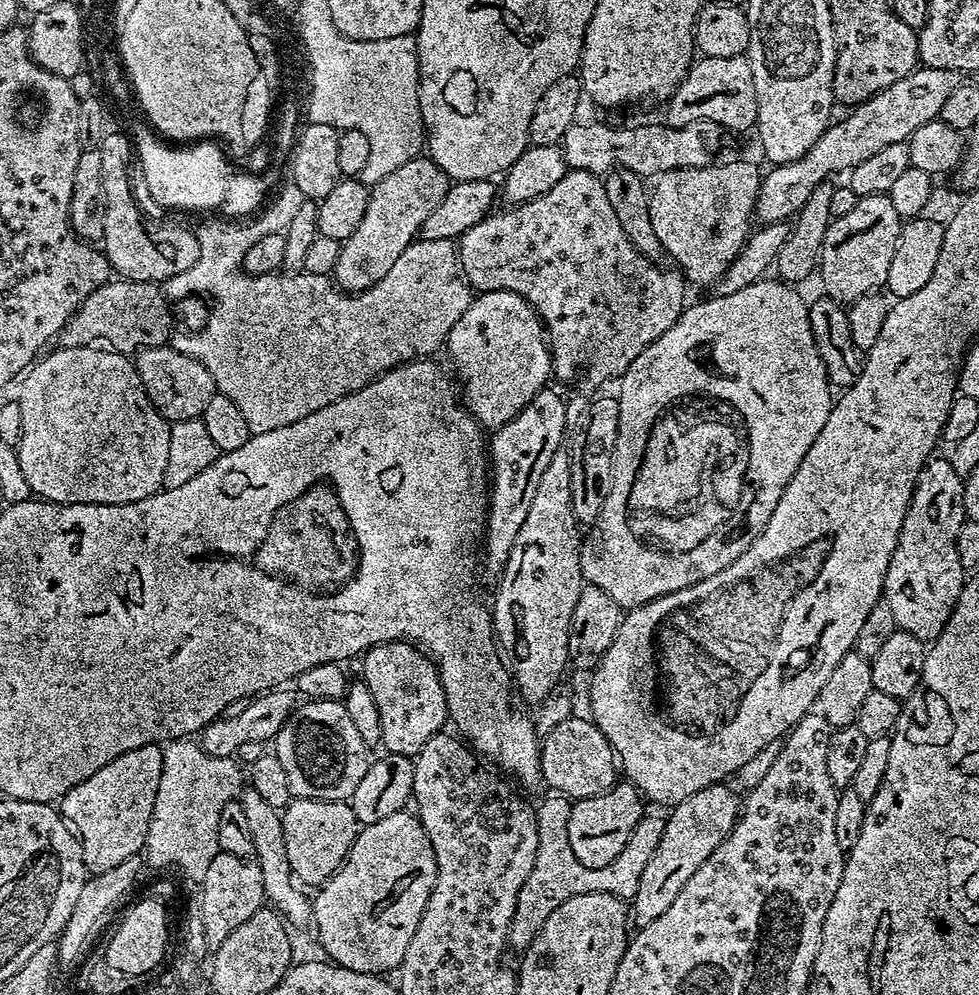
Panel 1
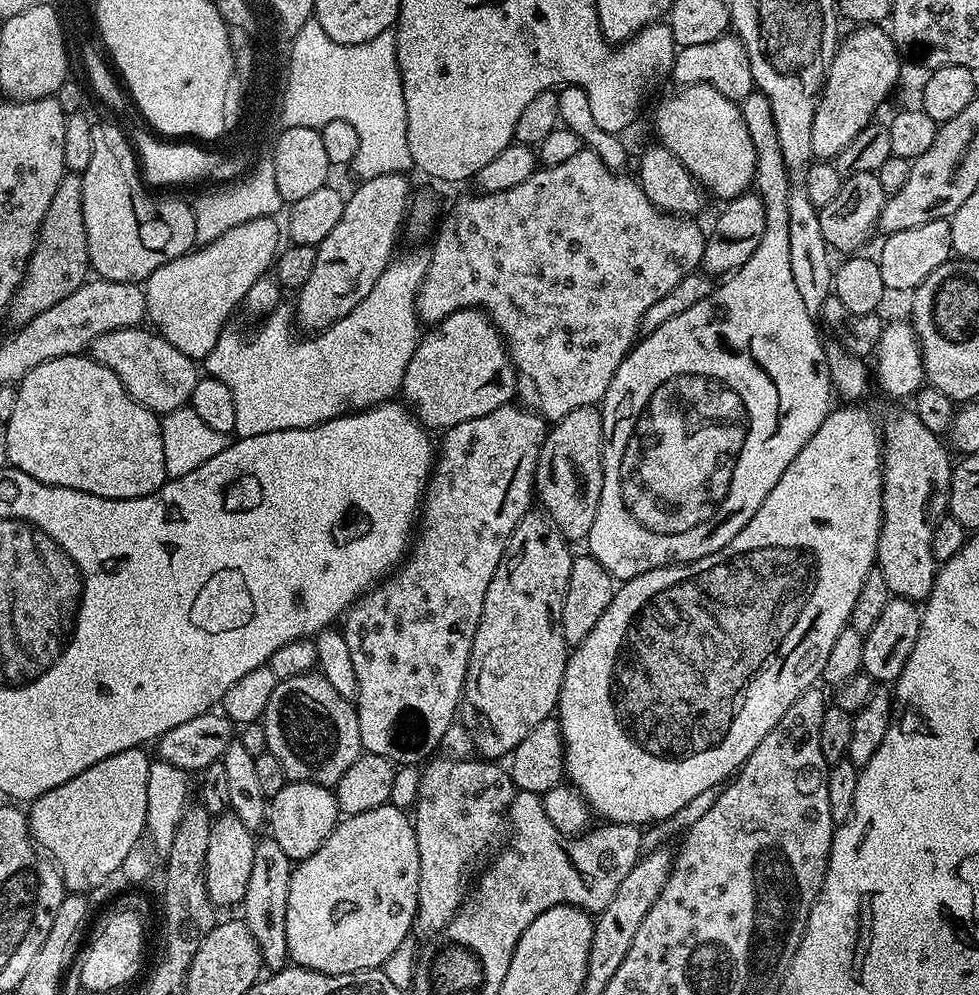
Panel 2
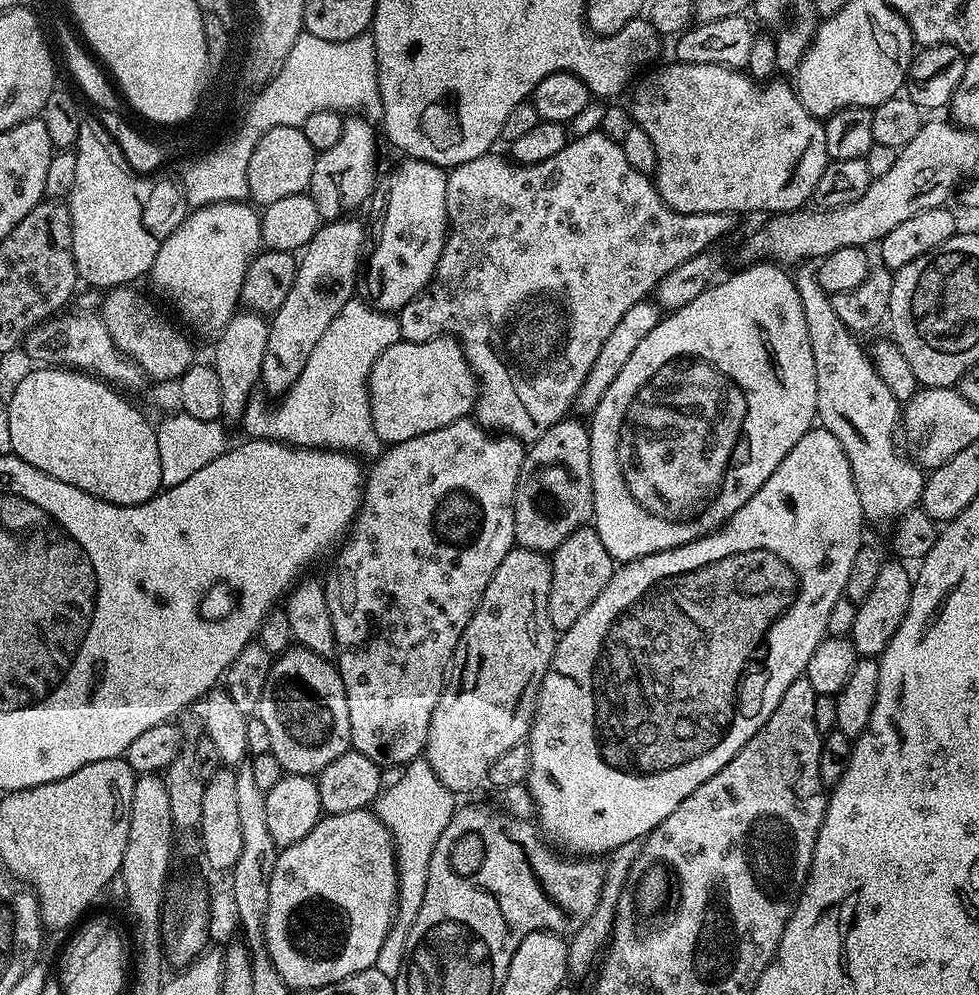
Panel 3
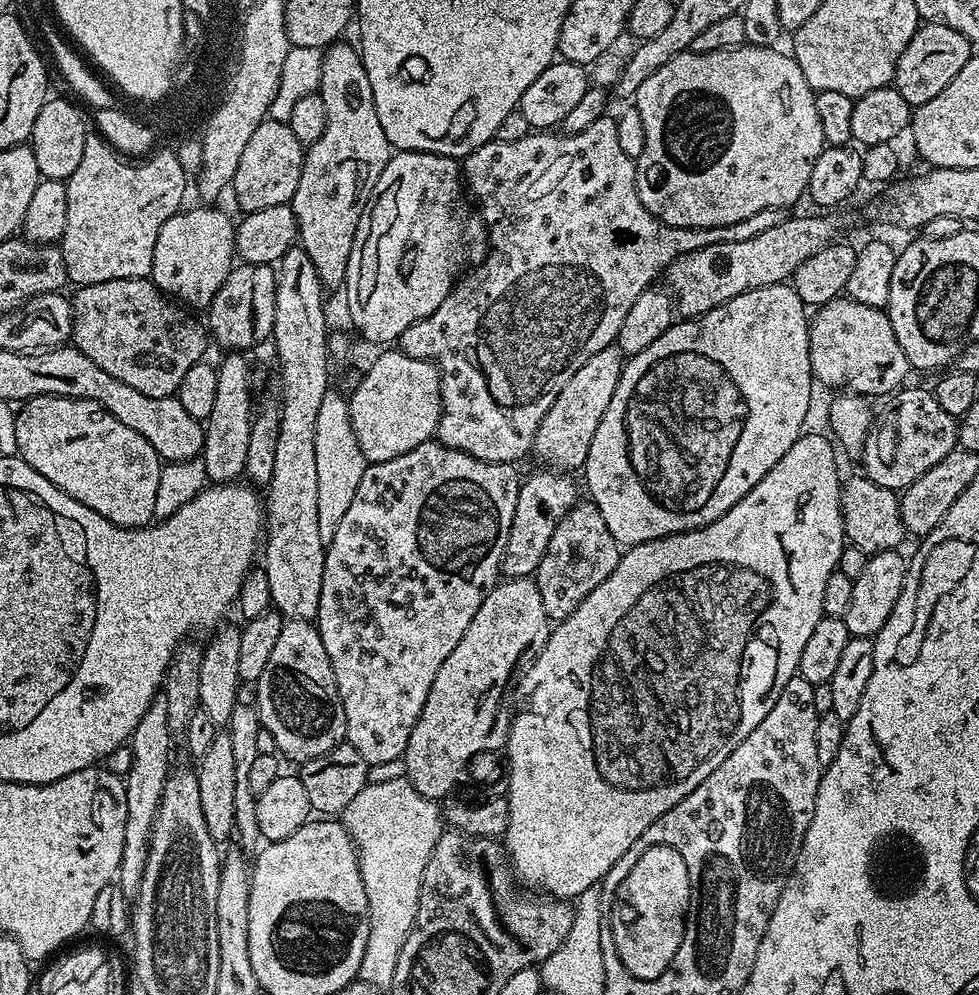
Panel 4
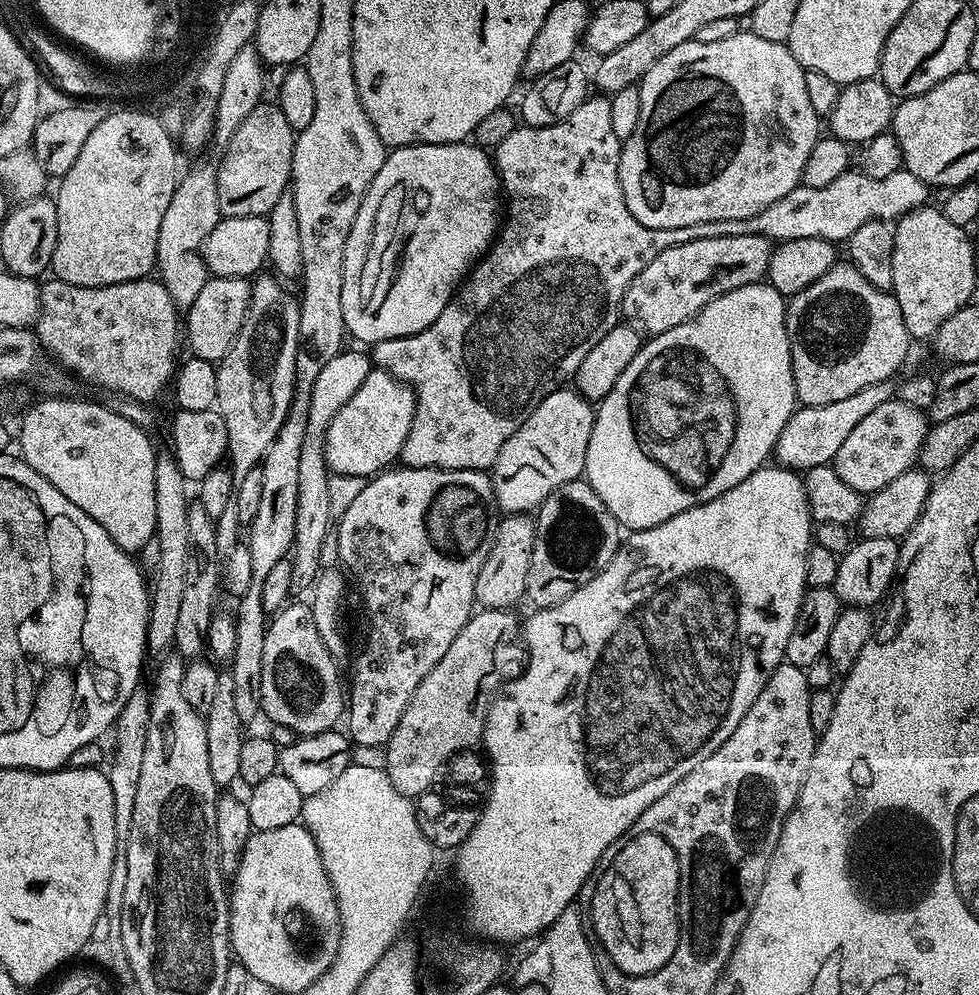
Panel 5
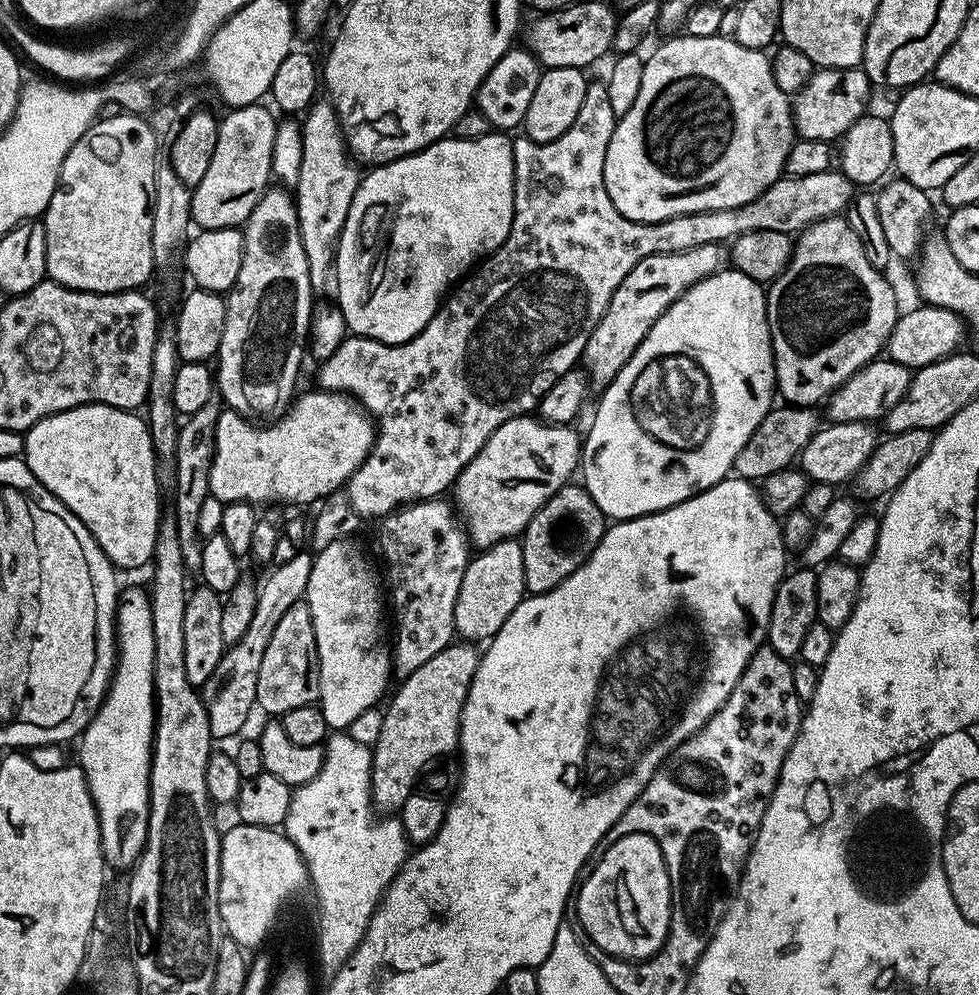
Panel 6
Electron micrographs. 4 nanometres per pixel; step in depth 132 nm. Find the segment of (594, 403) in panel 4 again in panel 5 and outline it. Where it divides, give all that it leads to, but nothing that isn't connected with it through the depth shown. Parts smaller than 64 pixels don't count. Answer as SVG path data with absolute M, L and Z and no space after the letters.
M561 386L552 391L529 414L526 422L522 422L522 426L518 426L518 430L514 430L514 434L510 434L506 442L502 442L502 450L498 450L496 463L490 469L497 509L504 514L531 513L539 509L541 502L551 492L558 490L558 486L581 479L584 476L586 450L590 446L590 434L594 430L595 421L593 401L584 399L583 394L577 392L575 387Z

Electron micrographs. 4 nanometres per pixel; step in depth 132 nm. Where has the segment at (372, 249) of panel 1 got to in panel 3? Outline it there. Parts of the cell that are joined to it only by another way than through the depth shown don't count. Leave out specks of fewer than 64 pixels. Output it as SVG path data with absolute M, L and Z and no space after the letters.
M332 218L321 223L320 228L314 234L314 238L303 249L296 266L296 277L286 300L276 312L271 313L268 329L270 338L266 342L266 358L262 362L262 374L260 375L263 387L268 387L275 394L283 394L298 382L302 370L306 370L306 362L310 362L310 354L314 354L314 346L326 334L326 326L338 318L342 306L353 299L356 288L356 279L362 276L362 261L366 256L366 244L364 248L364 224L360 220L348 220L352 218Z

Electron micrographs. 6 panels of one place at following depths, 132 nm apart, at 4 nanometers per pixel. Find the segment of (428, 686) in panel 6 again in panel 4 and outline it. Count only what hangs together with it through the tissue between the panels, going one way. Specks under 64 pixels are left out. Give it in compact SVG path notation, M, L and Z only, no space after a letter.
M508 578L486 594L486 602L478 606L474 622L466 626L466 634L462 634L458 646L450 650L450 658L434 674L426 706L422 706L422 714L414 722L414 730L406 742L403 775L418 794L428 800L443 801L455 789L452 787L460 776L462 780L474 754L505 747L510 723L510 712L504 709L508 683L512 675L514 680L520 663L535 660L544 649L549 631L546 606L542 606L542 594L538 594L535 579Z

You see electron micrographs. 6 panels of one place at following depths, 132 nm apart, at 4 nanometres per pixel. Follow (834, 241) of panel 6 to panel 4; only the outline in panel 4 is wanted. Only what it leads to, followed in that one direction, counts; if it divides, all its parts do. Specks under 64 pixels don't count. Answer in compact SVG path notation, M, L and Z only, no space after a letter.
M837 298L819 305L815 312L808 325L808 342L812 374L819 383L821 380L828 388L847 390L861 398L888 398L905 387L910 365L894 338L887 311Z

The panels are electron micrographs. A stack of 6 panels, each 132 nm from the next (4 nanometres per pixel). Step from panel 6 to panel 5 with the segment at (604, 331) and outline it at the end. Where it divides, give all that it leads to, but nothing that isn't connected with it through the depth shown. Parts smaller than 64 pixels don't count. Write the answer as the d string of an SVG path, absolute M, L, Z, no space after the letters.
M738 234L726 238L698 238L678 246L670 246L654 258L626 286L626 294L620 303L620 311L625 321L643 330L649 337L662 334L666 330L674 330L674 326L682 326L690 318L694 318L714 298L726 294L730 290L738 290L738 286L761 283L768 275L768 263L772 257L773 241L758 234Z

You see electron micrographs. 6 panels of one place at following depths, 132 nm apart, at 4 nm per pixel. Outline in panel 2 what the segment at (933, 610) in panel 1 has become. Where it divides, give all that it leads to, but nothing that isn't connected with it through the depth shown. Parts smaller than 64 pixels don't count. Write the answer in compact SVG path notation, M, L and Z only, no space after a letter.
M915 411L896 412L885 424L883 421L882 526L875 567L880 568L891 595L901 600L927 600L936 581L938 562L932 553L932 539L938 522L948 512L954 467L954 460L948 457L949 449L946 444L944 449L943 443Z

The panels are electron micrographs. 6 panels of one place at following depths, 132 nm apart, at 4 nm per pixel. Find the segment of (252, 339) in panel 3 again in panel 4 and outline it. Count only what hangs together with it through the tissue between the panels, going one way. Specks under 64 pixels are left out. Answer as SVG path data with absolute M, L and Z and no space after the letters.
M228 354L221 364L217 365L218 391L214 397L214 407L210 410L204 425L204 451L202 459L208 480L212 484L231 484L244 476L246 466L246 446L250 442L250 430L254 415L254 400L252 404L252 372L248 369L247 355Z

